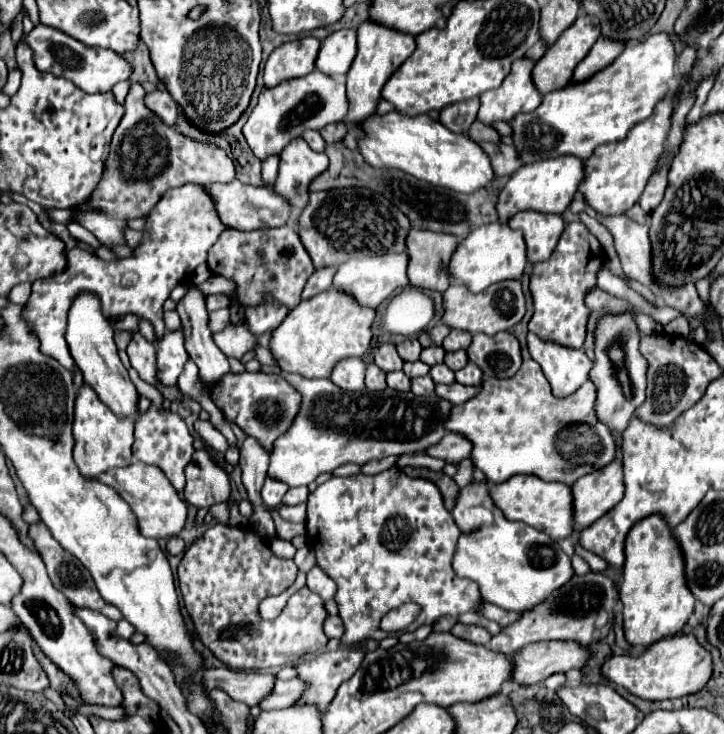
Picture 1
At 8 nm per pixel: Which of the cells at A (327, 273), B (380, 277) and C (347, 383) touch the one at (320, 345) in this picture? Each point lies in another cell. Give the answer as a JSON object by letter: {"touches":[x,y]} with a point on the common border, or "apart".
{"A":{"touches":[316,293]},"B":{"touches":[354,297]},"C":{"touches":[342,359]}}

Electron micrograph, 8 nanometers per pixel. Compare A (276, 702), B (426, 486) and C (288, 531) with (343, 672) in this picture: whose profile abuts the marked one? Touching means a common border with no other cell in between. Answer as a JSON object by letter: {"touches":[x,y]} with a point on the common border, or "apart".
{"A":{"touches":[303,690]},"B":{"touches":[352,647]},"C":"apart"}

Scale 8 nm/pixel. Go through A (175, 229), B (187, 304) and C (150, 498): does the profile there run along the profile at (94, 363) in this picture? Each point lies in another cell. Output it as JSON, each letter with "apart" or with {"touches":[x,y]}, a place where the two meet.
{"A":{"touches":[67,317]},"B":"apart","C":"apart"}

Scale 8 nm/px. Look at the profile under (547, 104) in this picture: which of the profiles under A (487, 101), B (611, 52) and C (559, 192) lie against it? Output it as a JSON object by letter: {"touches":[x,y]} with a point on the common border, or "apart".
{"A":{"touches":[528,111]},"B":{"touches":[601,68]},"C":{"touches":[555,157]}}

